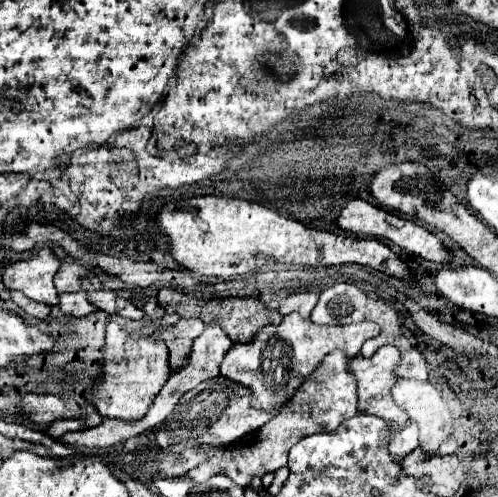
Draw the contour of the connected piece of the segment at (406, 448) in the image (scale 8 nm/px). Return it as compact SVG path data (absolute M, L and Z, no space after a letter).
M411 422L405 424L405 428L401 432L397 432L395 441L391 440L388 447L389 454L391 454L391 458L395 458L395 462L401 462L409 452L413 452L419 446L417 434L419 434L419 430L417 430L417 426L411 426Z

